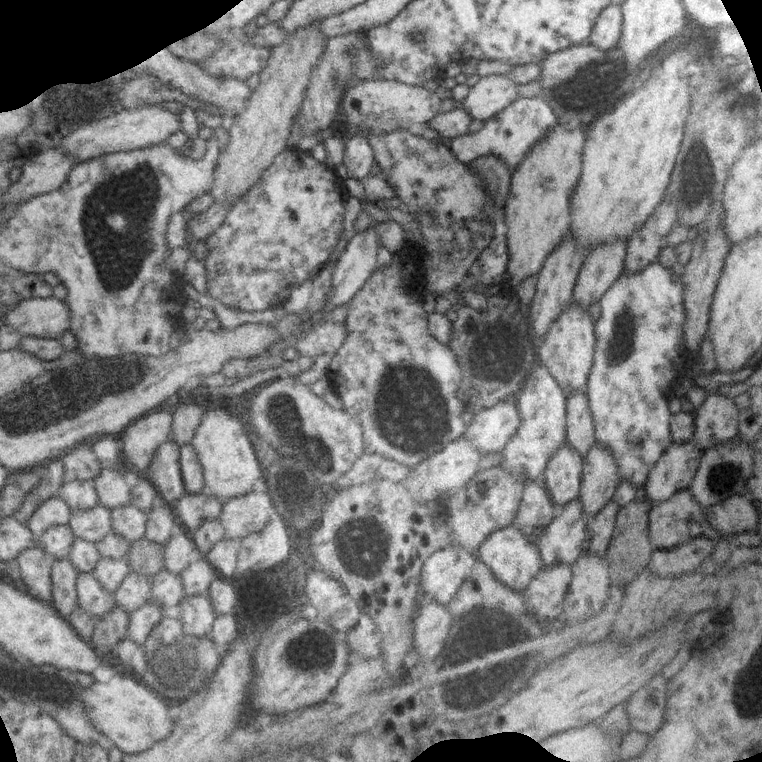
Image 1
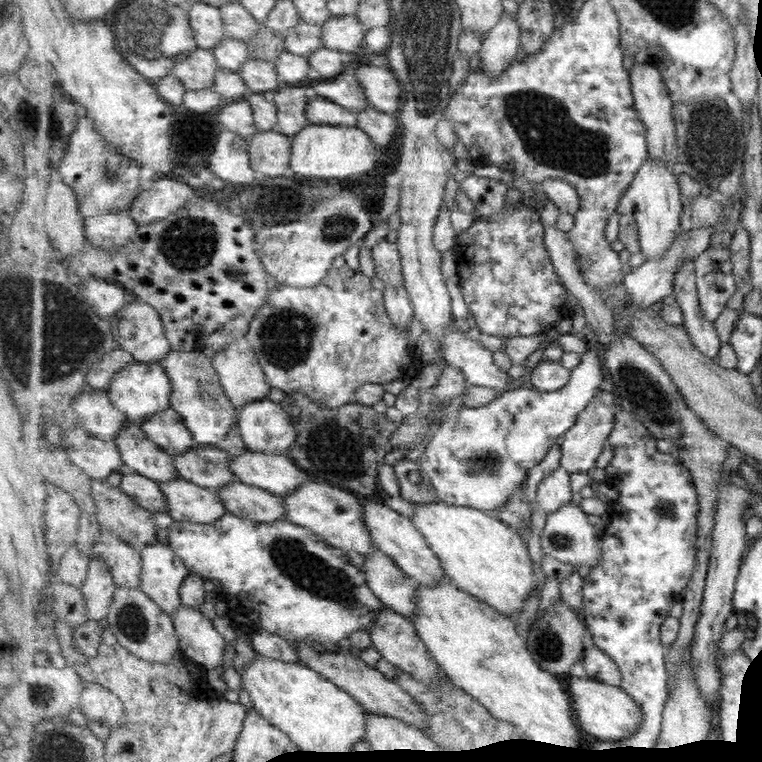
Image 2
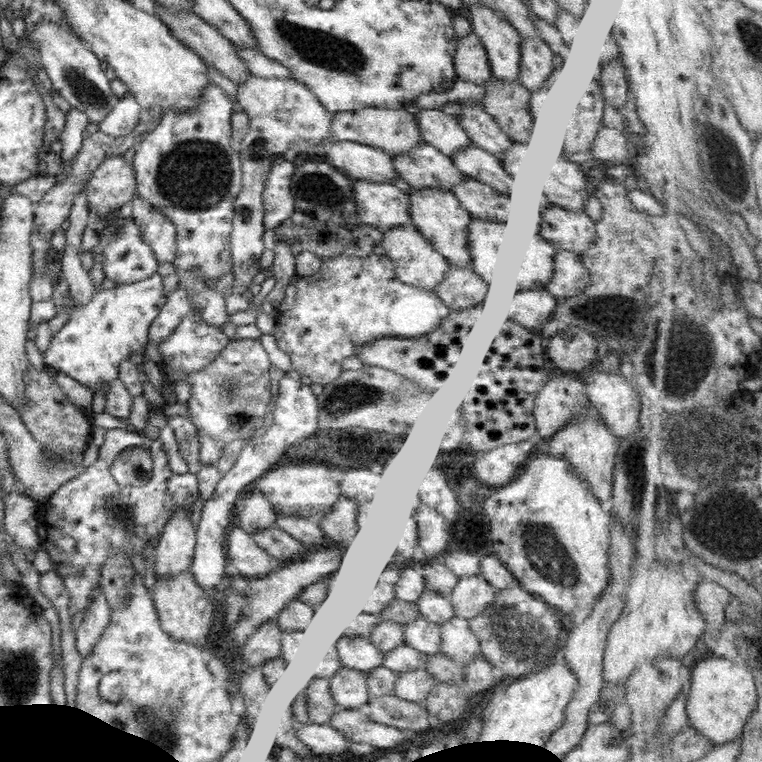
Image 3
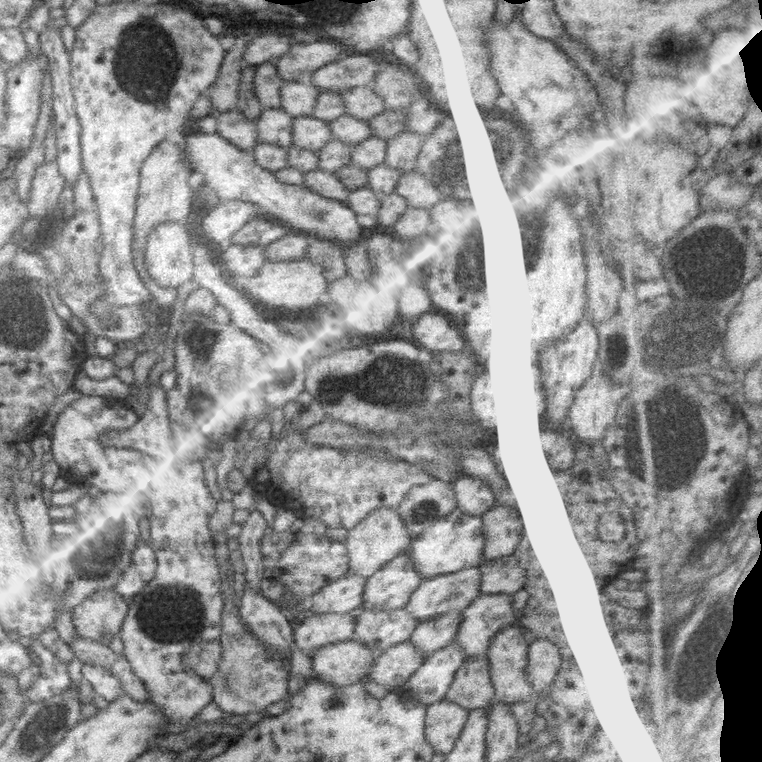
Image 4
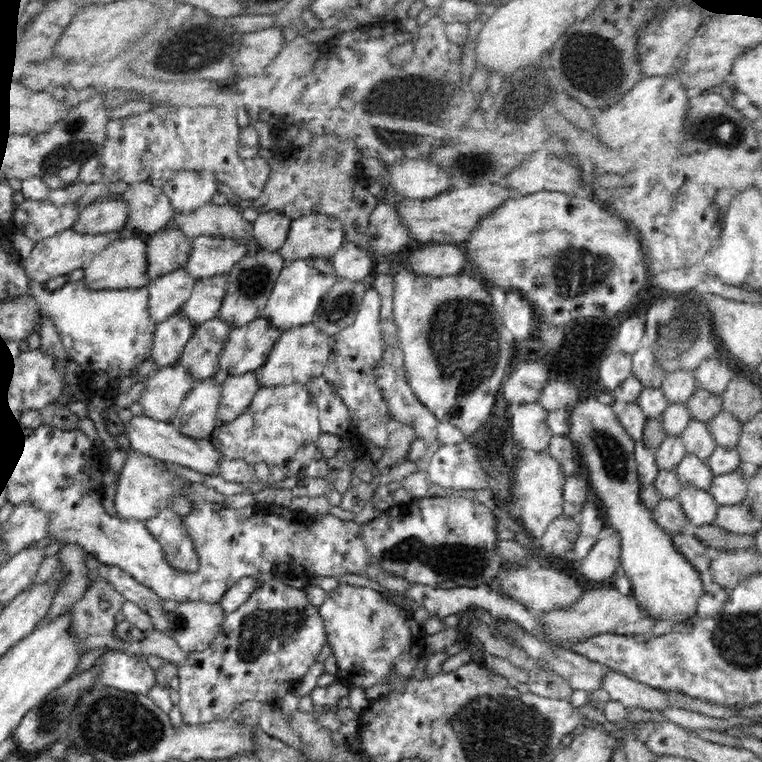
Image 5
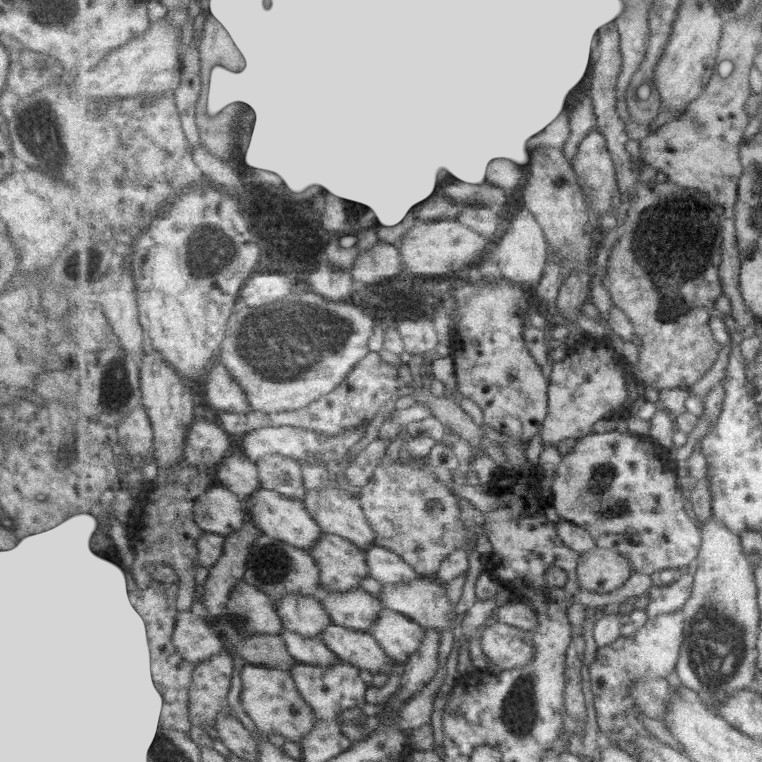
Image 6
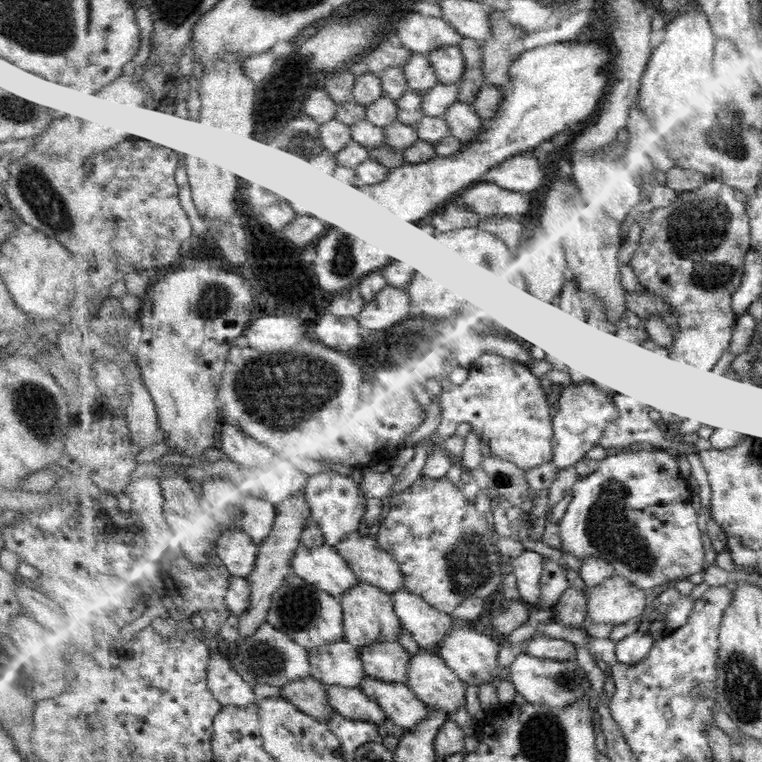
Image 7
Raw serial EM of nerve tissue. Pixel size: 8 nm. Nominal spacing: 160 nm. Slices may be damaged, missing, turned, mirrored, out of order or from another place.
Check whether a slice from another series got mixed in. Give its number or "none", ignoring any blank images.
none

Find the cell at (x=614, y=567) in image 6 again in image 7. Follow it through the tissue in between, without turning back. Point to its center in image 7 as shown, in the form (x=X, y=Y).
(x=618, y=602)

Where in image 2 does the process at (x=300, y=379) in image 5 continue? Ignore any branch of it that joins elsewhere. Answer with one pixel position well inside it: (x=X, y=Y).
(x=242, y=374)

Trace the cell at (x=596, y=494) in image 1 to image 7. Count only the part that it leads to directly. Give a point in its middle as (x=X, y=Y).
(x=401, y=705)

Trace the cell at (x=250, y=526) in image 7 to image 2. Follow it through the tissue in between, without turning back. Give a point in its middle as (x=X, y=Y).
(x=140, y=329)

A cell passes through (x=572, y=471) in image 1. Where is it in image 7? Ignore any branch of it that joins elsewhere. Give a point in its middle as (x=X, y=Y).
(x=390, y=662)

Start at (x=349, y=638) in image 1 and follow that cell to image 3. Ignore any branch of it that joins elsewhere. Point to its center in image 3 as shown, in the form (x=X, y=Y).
(x=560, y=397)

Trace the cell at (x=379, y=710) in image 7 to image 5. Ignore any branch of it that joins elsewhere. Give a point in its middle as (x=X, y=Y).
(x=165, y=297)

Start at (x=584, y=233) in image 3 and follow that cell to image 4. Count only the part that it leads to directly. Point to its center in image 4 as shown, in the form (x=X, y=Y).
(x=503, y=576)

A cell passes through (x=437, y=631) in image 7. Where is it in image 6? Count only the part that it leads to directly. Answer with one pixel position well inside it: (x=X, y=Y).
(x=386, y=566)

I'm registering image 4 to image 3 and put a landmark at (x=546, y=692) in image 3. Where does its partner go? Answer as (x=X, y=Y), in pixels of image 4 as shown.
(x=532, y=82)

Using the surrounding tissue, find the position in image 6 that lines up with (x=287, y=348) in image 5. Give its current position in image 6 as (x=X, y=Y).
(x=320, y=510)

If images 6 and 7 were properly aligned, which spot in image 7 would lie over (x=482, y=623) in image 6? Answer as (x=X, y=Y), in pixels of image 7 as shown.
(x=499, y=651)

